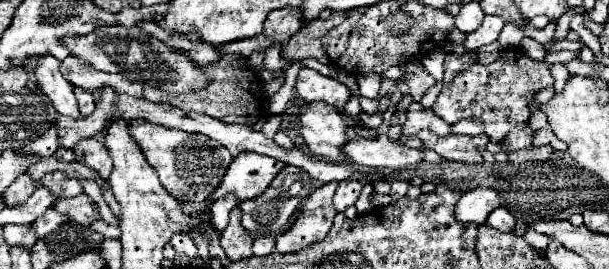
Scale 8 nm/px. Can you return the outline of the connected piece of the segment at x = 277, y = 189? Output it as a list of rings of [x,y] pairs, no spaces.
[[[284,166],[276,178],[270,182],[268,190],[254,198],[254,200],[246,200],[246,204],[240,204],[244,216],[242,216],[242,226],[254,234],[254,236],[280,236],[284,234],[292,224],[294,220],[300,216],[300,208],[302,208],[302,200],[306,196],[310,196],[314,190],[314,182],[310,178],[310,174],[302,168],[296,168],[296,166]]]

